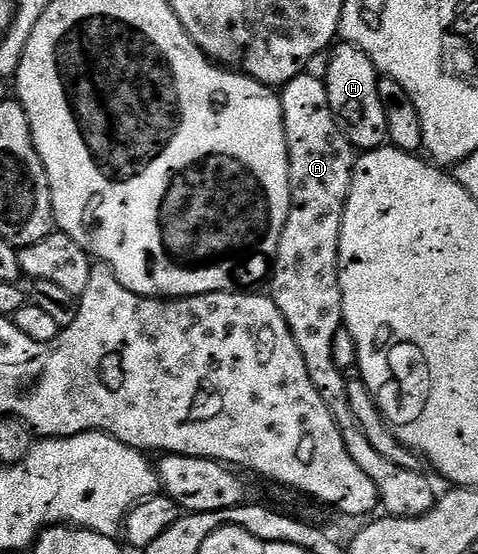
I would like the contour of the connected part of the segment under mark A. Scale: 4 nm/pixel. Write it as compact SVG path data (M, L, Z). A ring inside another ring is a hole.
M308 75L299 76L284 85L279 97L284 111L284 129L288 143L292 209L286 218L286 226L282 230L282 242L278 242L276 262L272 265L270 295L278 306L278 310L282 310L282 318L286 318L290 326L290 334L294 334L294 342L298 342L302 362L306 362L306 370L310 373L310 382L314 382L318 394L322 394L322 402L326 402L326 406L332 411L332 417L336 419L336 425L342 434L342 442L346 442L346 450L350 450L350 458L354 458L354 462L358 462L358 466L366 470L366 478L374 482L379 507L384 508L383 511L387 515L395 516L397 520L418 518L429 512L436 504L438 492L432 489L432 484L424 477L423 471L402 470L402 466L394 466L394 462L382 458L382 454L378 454L378 450L370 446L366 434L362 434L362 426L358 426L358 418L354 418L354 410L350 410L349 377L345 369L340 368L338 362L334 362L334 334L338 334L338 330L344 327L340 267L338 266L340 231L344 207L352 185L352 168L356 165L357 153L330 106L328 85L324 80Z

